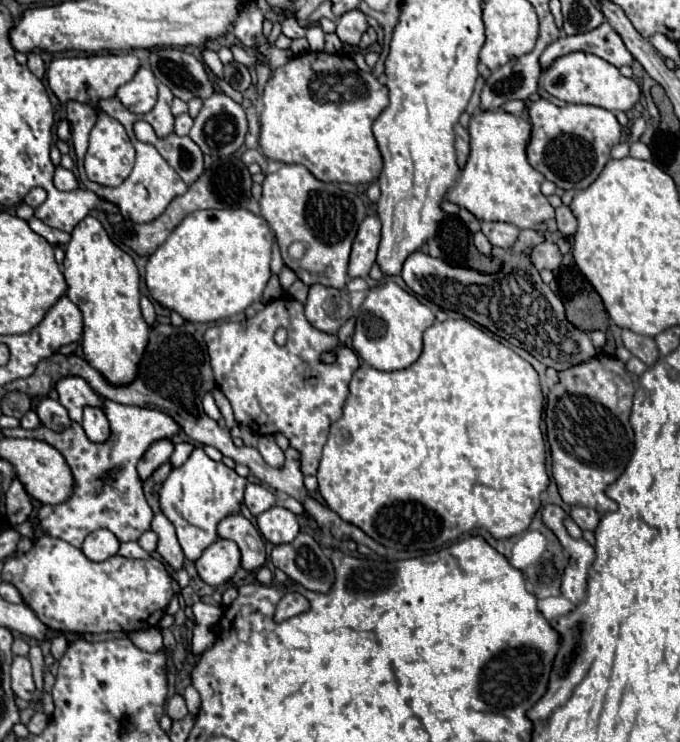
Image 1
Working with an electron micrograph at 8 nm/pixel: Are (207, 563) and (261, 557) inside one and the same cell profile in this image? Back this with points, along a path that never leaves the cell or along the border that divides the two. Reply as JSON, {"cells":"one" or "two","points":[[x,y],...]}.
{"cells":"two","points":[[218,538],[230,539],[231,541],[235,541],[235,543],[237,543],[240,552],[242,553],[241,566]]}

